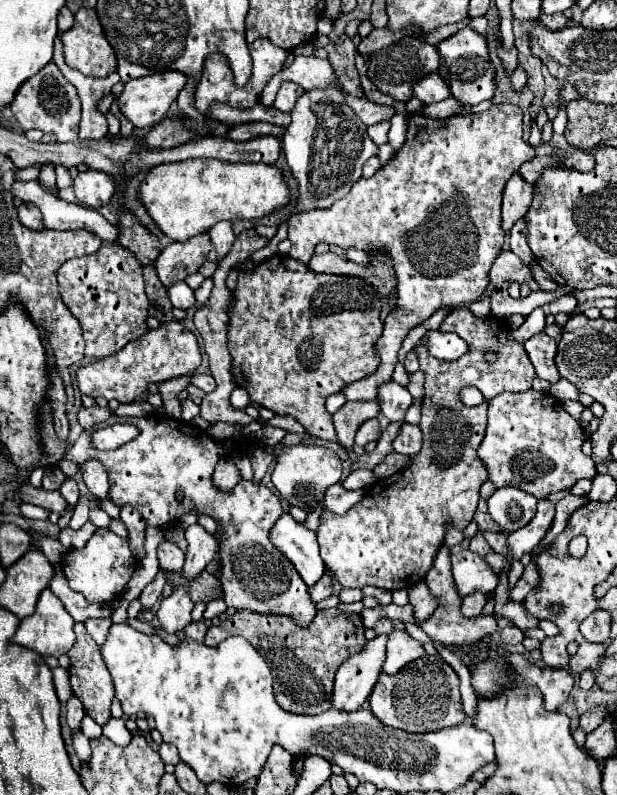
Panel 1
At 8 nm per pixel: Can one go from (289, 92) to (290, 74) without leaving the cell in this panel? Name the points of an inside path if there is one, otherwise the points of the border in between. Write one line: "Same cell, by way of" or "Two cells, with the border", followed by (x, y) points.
Two cells, with the border (274, 106), (277, 93), (279, 92), (280, 86), (284, 84), (284, 82), (292, 81), (293, 83), (297, 83), (297, 85), (300, 85), (304, 90)

